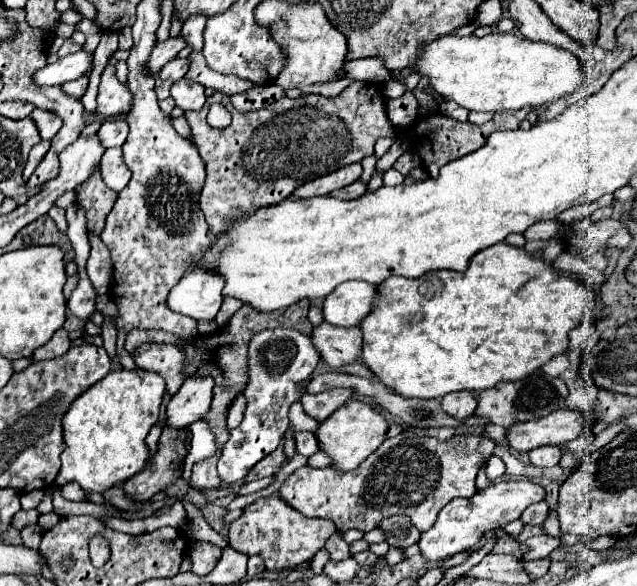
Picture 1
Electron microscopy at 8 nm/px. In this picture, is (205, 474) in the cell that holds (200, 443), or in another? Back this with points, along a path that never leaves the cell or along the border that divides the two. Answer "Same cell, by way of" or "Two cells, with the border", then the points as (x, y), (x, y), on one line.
Two cells, with the border (191, 487), (193, 467), (201, 461), (214, 457), (218, 450)

